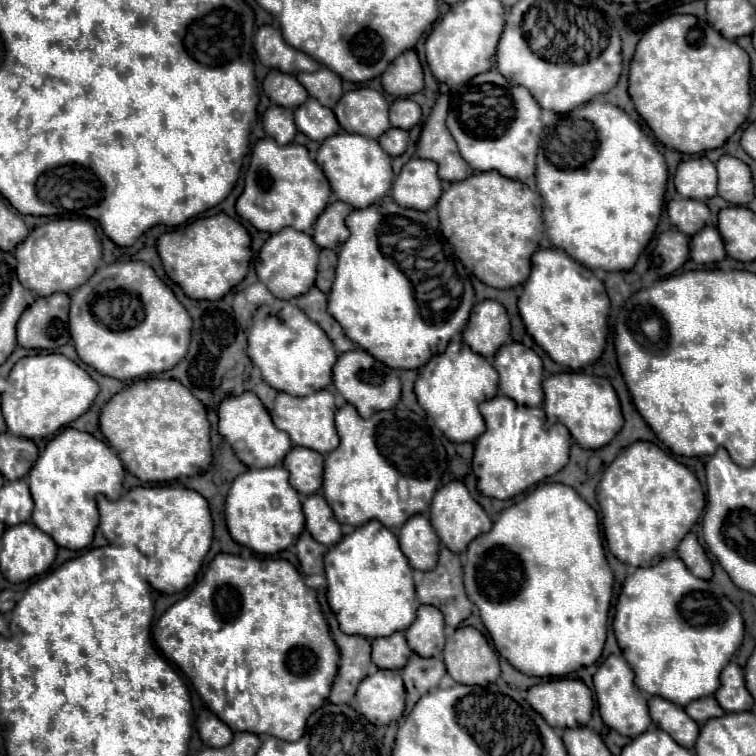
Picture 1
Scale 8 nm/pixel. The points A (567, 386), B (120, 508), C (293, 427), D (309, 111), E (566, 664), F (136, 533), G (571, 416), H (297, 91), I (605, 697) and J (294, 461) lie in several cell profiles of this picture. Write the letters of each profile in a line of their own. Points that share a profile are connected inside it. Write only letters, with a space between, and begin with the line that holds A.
A G
B F
C
D
E
H
I
J

